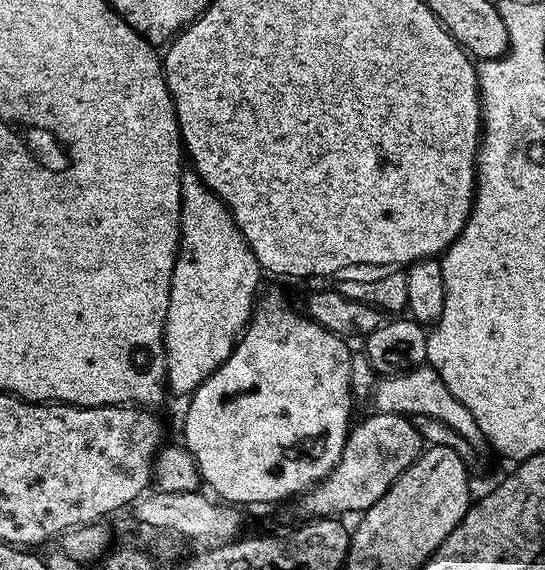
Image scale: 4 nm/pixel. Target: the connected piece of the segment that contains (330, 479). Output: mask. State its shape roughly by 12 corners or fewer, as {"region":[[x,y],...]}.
{"region":[[406,416],[351,425],[308,518],[362,514],[422,451]]}

